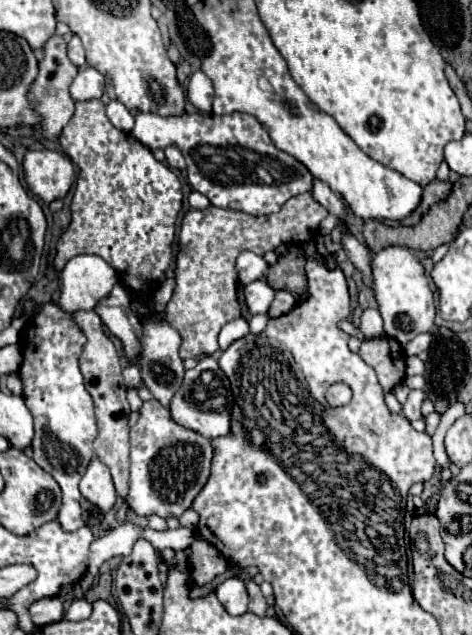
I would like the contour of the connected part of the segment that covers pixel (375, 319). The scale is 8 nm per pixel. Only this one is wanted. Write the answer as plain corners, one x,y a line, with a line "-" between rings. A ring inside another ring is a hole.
368,307
368,309
362,313
360,329
362,329
362,333
364,333
366,339
386,337
386,333
384,333
384,323
382,323
382,315
380,315
380,311
374,309
374,307

